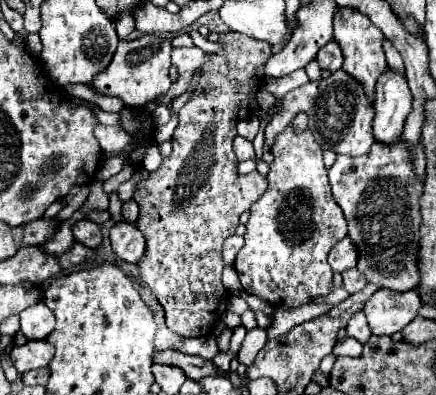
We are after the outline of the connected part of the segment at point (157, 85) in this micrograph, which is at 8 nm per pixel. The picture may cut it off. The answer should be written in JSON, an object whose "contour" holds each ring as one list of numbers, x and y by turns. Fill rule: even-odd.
{"contour":[[142,35,134,41,120,41,112,63,100,71,90,87,98,95,120,97,126,107,142,107,170,87,170,35]]}

